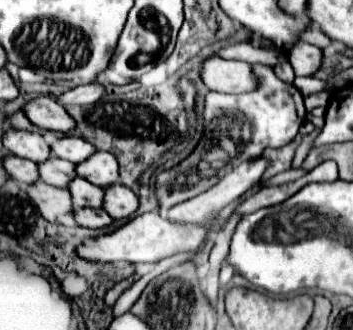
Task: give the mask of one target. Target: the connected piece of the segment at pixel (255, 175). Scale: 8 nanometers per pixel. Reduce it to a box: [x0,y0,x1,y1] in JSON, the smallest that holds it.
[167,156,269,222]

